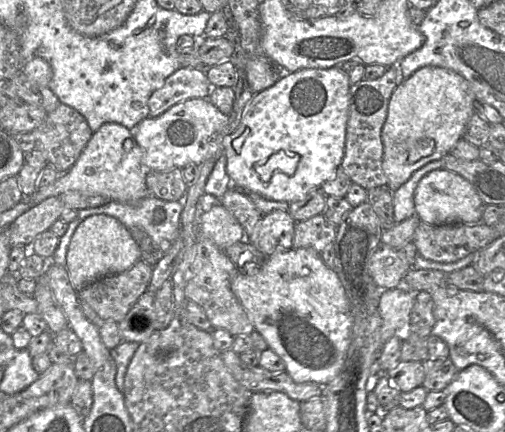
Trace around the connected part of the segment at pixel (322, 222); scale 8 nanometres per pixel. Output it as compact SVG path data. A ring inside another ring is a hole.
M324 214L297 222L293 237L293 248L313 248L321 253L328 244L336 240L337 228Z

